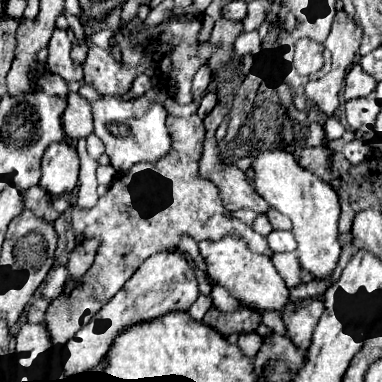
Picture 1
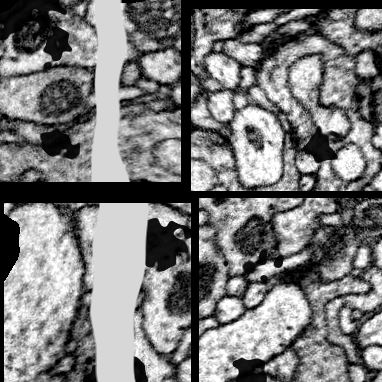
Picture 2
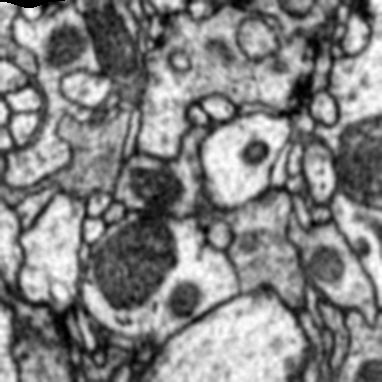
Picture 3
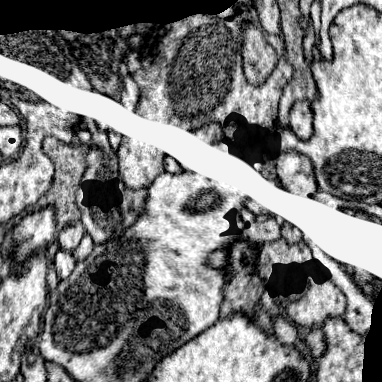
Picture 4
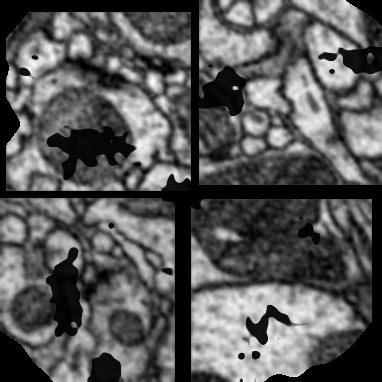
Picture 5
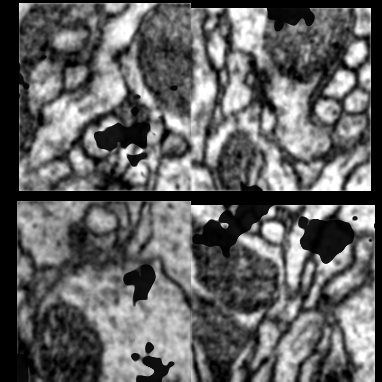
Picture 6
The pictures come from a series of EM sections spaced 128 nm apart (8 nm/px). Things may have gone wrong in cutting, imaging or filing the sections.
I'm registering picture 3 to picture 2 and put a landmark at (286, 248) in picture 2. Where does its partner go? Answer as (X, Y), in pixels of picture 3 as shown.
(135, 167)

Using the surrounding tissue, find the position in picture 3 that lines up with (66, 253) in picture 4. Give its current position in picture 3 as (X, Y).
(96, 209)

